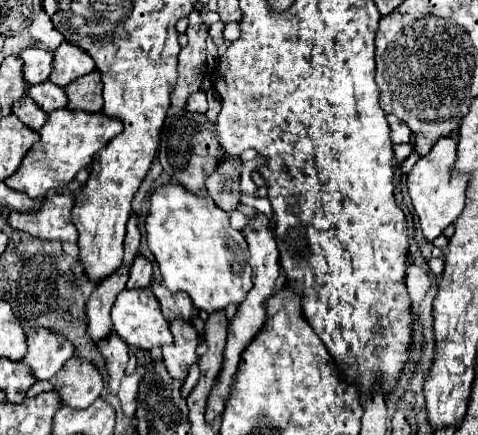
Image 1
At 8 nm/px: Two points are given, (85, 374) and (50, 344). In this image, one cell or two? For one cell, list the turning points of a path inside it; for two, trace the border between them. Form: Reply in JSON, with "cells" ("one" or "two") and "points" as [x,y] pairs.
{"cells":"two","points":[[35,380],[44,382],[47,379],[54,378],[62,370],[63,365],[71,357],[75,356]]}

